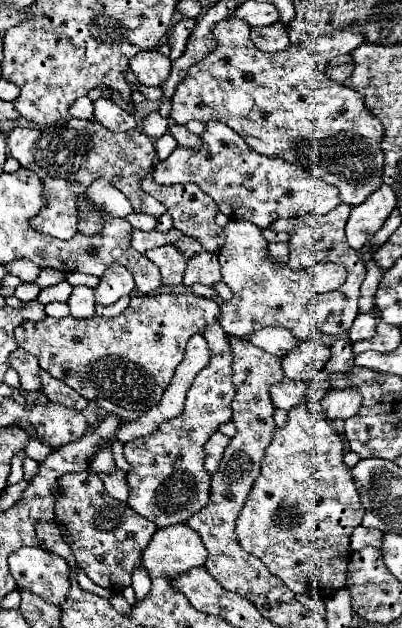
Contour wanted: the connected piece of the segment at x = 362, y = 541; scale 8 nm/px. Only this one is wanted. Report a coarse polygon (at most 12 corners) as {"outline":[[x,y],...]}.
{"outline":[[356,527],[350,539],[352,551],[380,547],[378,529]]}

